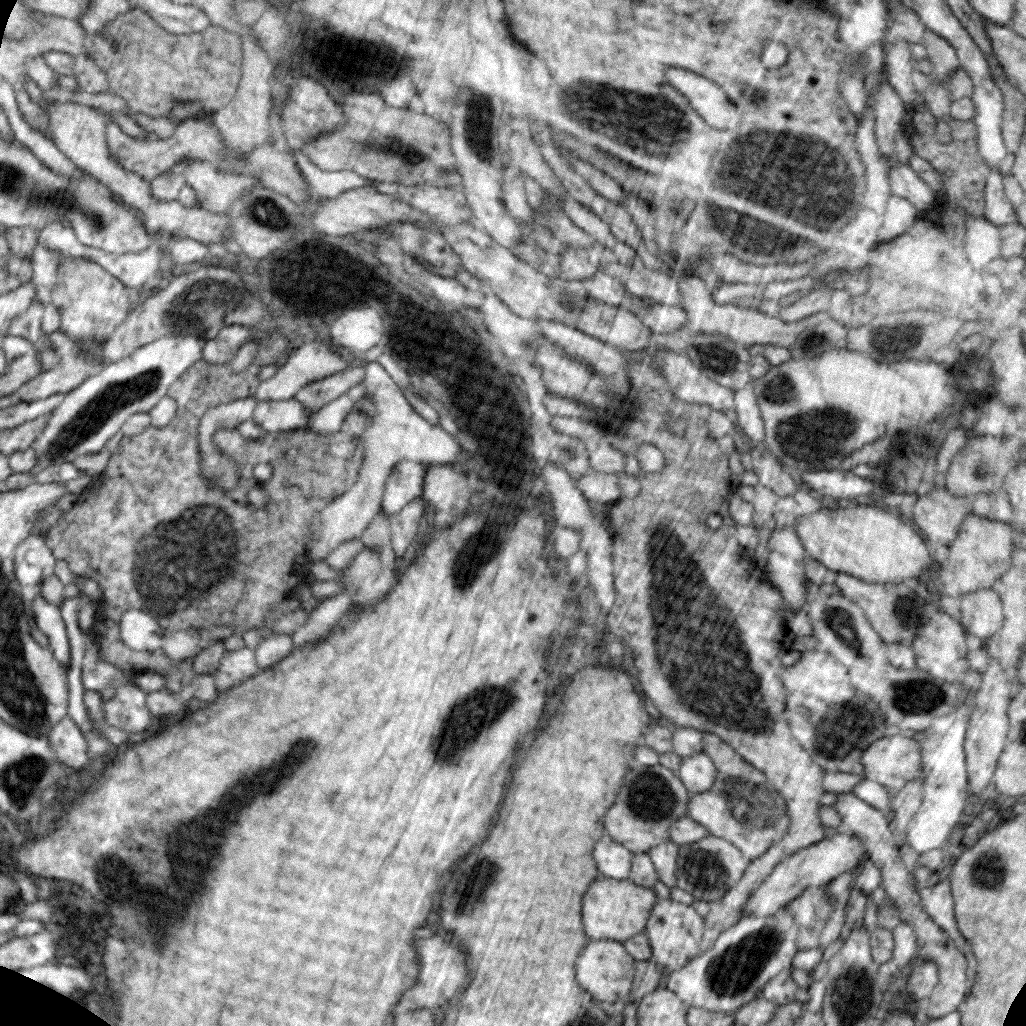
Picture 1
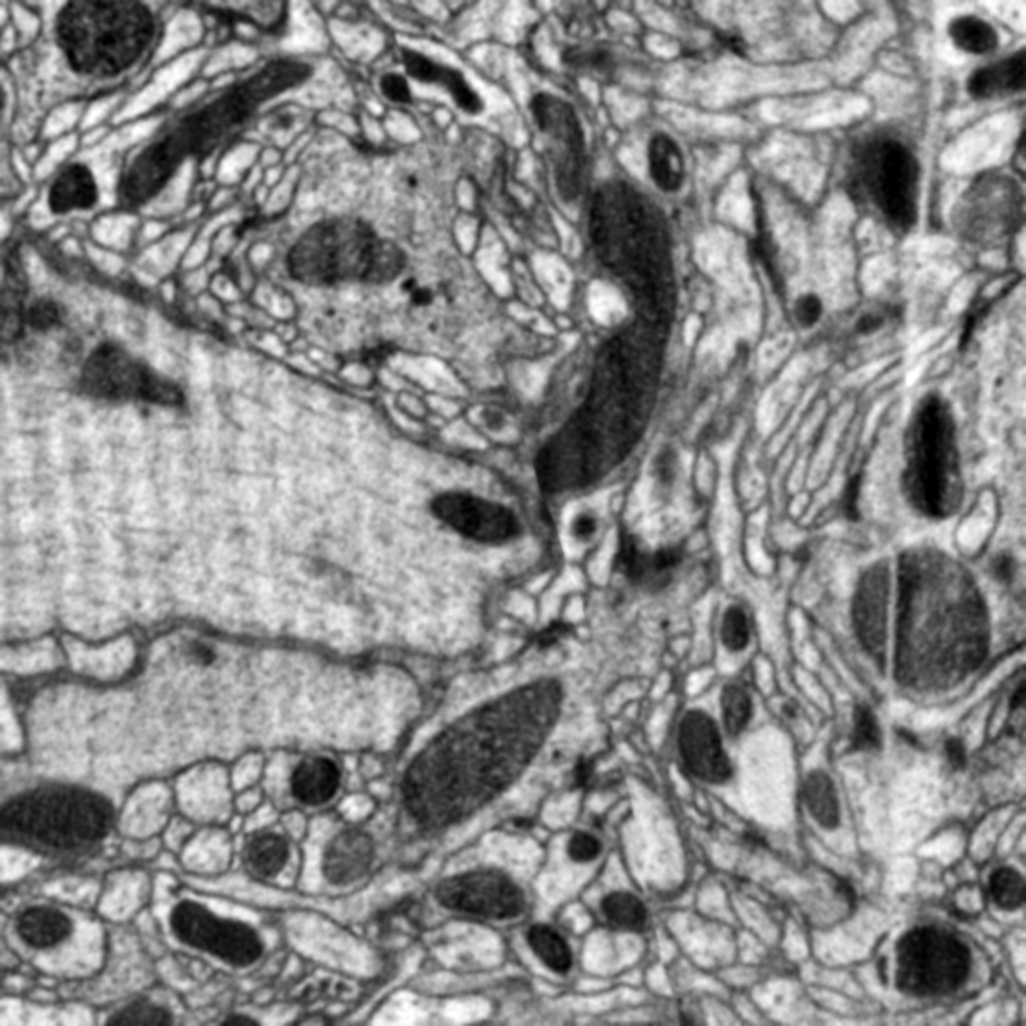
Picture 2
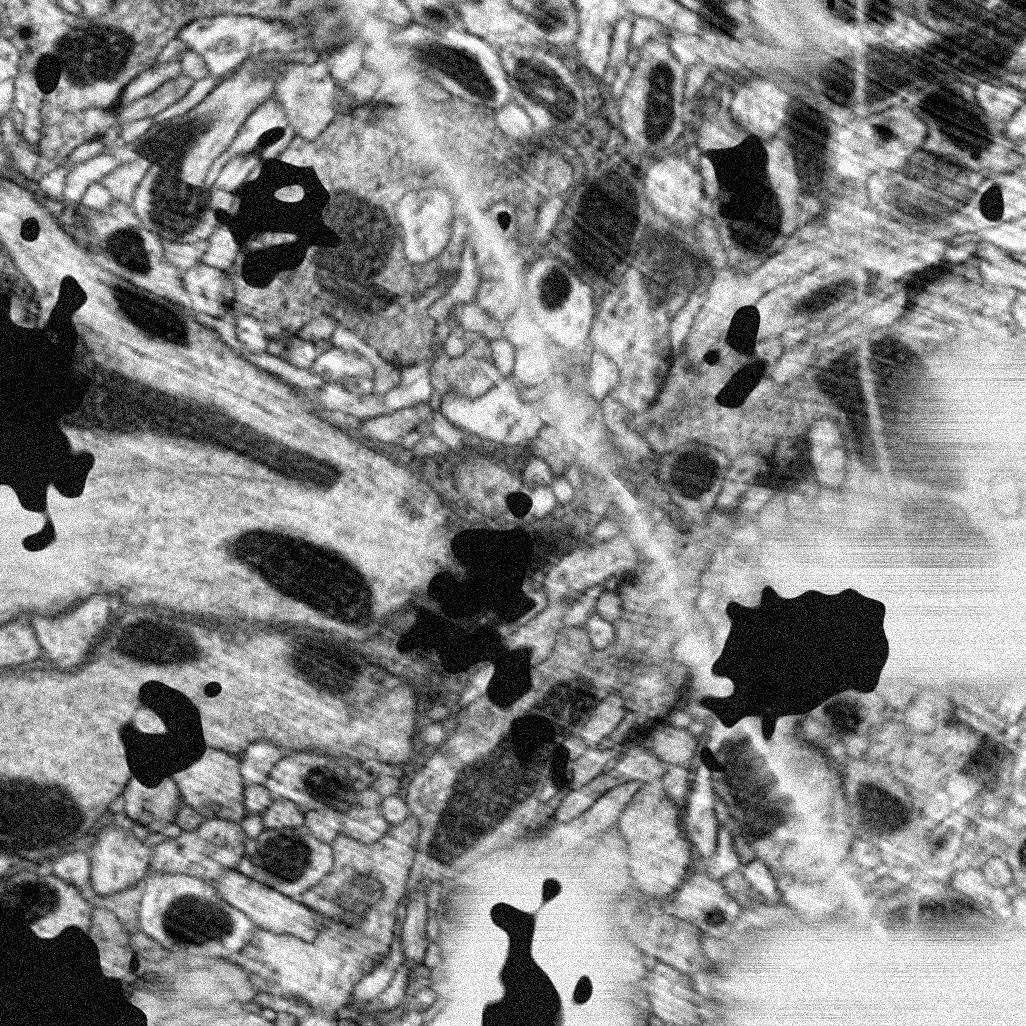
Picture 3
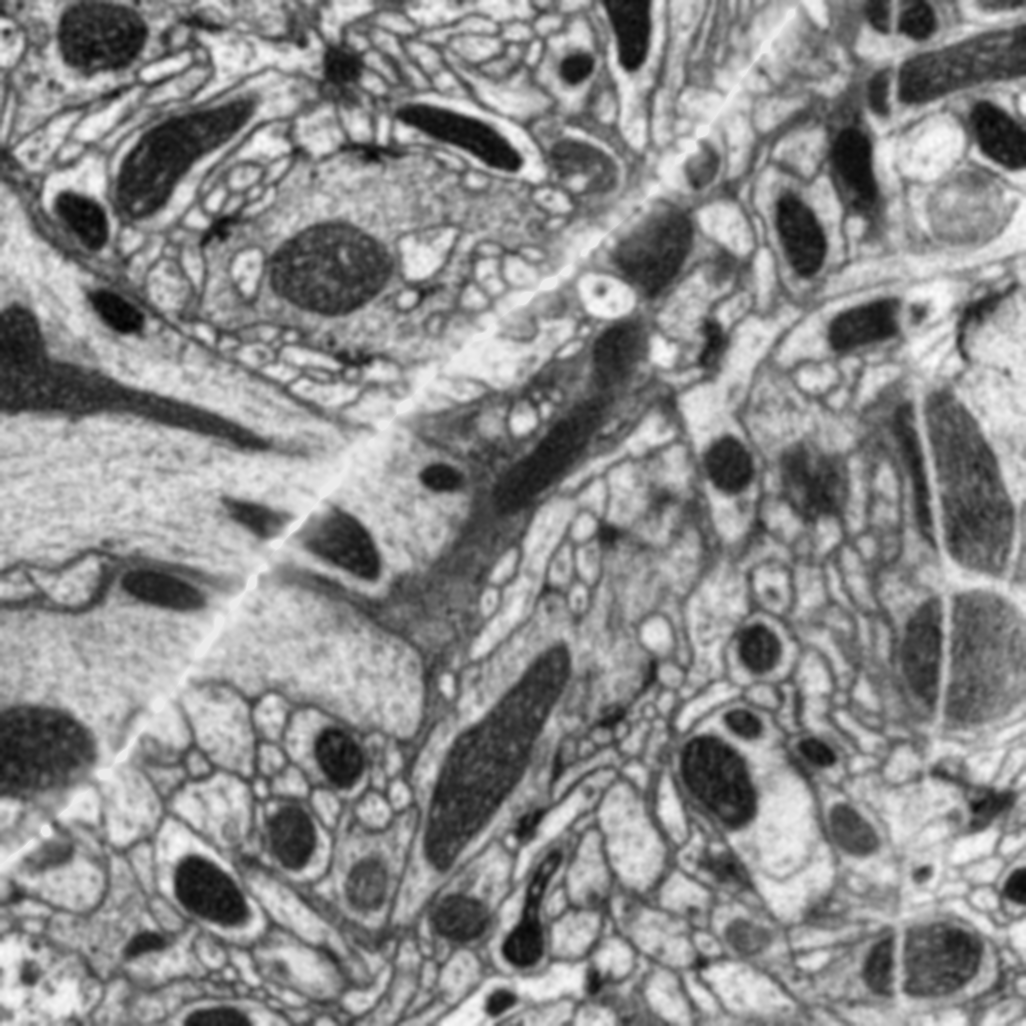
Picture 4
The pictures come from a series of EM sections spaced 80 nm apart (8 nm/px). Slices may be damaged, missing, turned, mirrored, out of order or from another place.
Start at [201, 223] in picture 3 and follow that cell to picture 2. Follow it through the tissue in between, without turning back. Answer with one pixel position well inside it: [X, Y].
[157, 182]

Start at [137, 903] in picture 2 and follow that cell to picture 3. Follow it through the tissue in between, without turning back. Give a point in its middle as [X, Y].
[120, 863]

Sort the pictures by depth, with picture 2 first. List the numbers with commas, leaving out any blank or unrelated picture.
2, 1, 4, 3

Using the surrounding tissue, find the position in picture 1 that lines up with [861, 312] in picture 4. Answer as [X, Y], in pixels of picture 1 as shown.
[467, 126]

